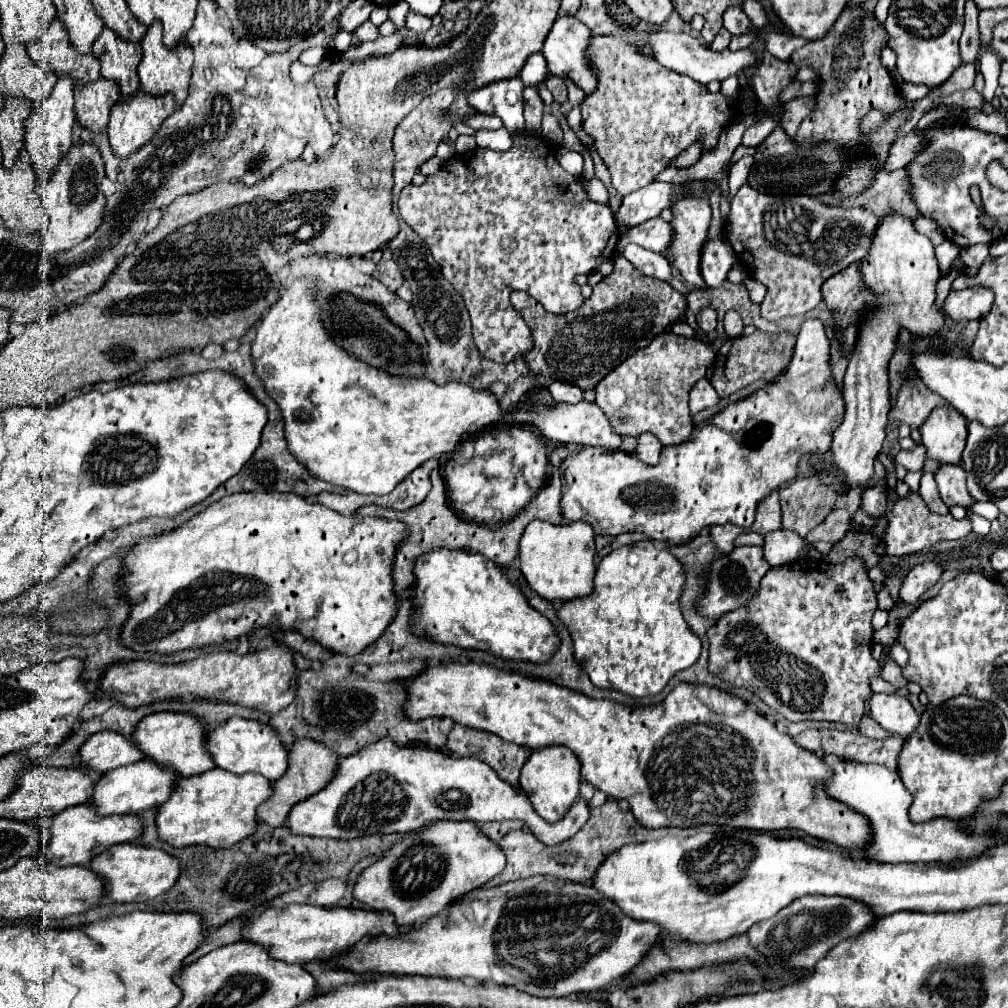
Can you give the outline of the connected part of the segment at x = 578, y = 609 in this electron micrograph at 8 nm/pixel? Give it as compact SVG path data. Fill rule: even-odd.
M636 541L608 553L600 561L590 595L562 603L556 615L570 633L576 663L584 667L584 673L588 673L596 687L616 689L630 697L652 697L658 695L678 671L696 663L702 645L682 619L678 605L682 585L682 565L670 551L658 549L652 541Z

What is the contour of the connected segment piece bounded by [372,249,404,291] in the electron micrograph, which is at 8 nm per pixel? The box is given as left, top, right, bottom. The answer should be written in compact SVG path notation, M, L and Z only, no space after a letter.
M384 249L382 261L376 265L376 271L372 273L372 277L376 277L380 283L384 283L390 291L396 291L404 283L404 277L402 277L398 265L392 261L392 255L388 249Z

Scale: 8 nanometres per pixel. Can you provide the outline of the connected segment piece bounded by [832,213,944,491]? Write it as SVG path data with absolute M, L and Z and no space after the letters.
M894 213L884 215L874 235L874 245L862 259L860 271L864 275L864 285L880 295L880 307L862 321L856 351L844 375L846 413L842 425L834 431L832 441L832 465L842 475L844 491L854 487L866 491L868 481L874 475L874 459L886 437L884 429L890 411L888 361L894 353L898 329L906 327L910 333L924 337L938 333L944 323L942 311L934 307L936 283L940 279L934 245L928 237L916 233L910 217Z

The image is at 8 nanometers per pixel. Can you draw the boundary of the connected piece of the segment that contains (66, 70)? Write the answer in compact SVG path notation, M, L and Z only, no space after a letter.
M54 17L52 25L40 39L42 51L38 53L40 63L48 63L56 75L70 75L74 81L90 83L100 77L100 61L92 53L76 53L68 43L68 29L60 25L60 19Z

